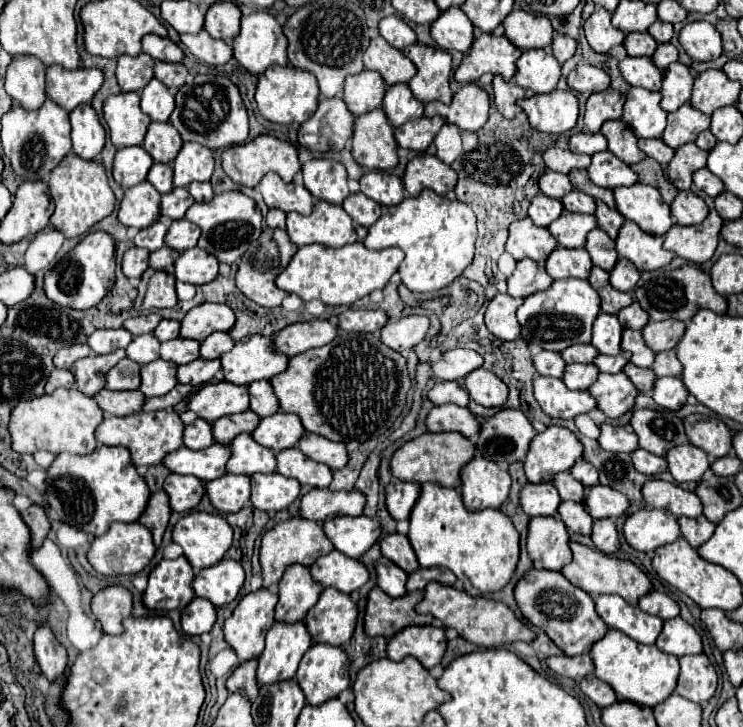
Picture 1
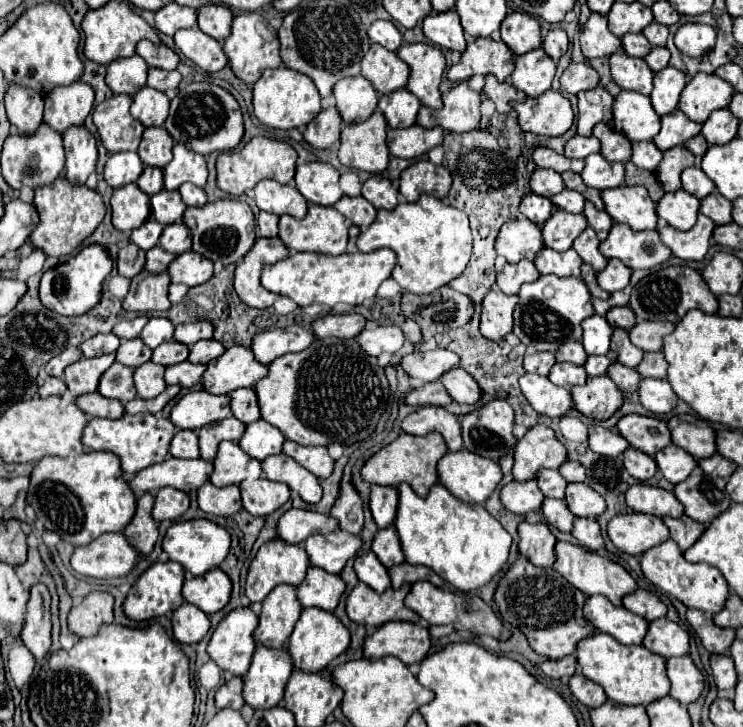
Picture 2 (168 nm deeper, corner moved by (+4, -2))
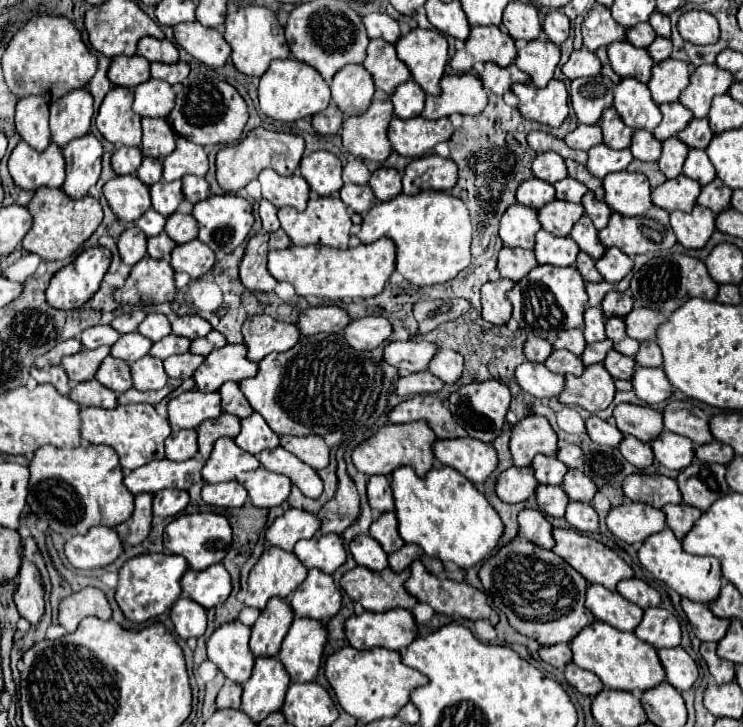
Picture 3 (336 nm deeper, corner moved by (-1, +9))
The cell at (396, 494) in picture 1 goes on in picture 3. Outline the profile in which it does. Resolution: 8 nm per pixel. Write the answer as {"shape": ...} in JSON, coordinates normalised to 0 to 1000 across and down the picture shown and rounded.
{"shape":[[[501,653],[495,656],[495,692],[501,700],[509,700],[511,706],[517,703],[530,703],[530,686],[528,686],[528,673],[522,656]]]}

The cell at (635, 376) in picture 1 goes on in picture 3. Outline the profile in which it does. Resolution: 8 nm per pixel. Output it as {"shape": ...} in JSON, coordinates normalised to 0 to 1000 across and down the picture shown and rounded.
{"shape":[[[821,480],[821,486],[813,494],[813,505],[818,508],[818,513],[826,521],[848,521],[856,499],[853,499],[853,491],[843,491],[843,488]]]}

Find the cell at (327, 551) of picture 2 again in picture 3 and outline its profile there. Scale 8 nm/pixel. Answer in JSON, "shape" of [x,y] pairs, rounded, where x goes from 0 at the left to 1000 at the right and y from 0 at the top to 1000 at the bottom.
{"shape":[[[452,733],[423,736],[420,741],[406,741],[396,752],[396,763],[412,783],[431,783],[433,788],[447,791],[463,772],[466,755],[460,739]]]}

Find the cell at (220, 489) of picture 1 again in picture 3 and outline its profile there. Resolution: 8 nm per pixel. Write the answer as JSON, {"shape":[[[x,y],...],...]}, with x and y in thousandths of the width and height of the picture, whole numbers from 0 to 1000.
{"shape":[[[310,662],[310,664],[275,667],[272,686],[275,686],[275,692],[291,695],[291,697],[323,697],[326,692],[331,692],[334,678],[323,664]]]}

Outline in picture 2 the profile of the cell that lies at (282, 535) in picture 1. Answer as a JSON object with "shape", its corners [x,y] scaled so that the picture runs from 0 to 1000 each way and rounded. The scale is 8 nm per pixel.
{"shape":[[[367,740],[357,746],[332,787],[332,803],[330,803],[330,817],[338,828],[354,828],[357,820],[373,806],[373,803],[394,803],[402,806],[405,798],[410,795],[410,787],[416,781],[416,765],[410,765],[410,754],[405,748],[384,748],[378,740]]]}

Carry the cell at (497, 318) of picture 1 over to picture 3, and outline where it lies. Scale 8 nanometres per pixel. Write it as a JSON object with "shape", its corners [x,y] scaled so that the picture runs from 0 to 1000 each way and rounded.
{"shape":[[[670,384],[649,392],[649,436],[662,447],[678,447],[689,433],[689,420],[681,403],[692,395],[686,384]]]}

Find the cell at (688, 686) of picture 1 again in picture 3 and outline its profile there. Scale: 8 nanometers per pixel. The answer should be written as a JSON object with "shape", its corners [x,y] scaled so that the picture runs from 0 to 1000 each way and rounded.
{"shape":[[[918,890],[886,893],[886,904],[896,923],[896,937],[907,942],[913,950],[929,948],[939,934],[939,917]]]}

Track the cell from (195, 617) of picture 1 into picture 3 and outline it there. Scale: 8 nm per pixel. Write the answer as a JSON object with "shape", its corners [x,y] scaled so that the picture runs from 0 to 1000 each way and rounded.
{"shape":[[[242,821],[231,832],[229,851],[234,857],[237,873],[245,879],[269,876],[277,868],[277,840],[266,829],[261,829],[250,821]]]}

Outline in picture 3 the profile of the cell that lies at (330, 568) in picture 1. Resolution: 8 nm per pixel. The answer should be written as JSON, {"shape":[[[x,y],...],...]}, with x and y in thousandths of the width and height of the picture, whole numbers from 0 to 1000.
{"shape":[[[417,783],[412,799],[390,821],[390,835],[396,849],[441,854],[458,840],[460,816],[444,791]]]}

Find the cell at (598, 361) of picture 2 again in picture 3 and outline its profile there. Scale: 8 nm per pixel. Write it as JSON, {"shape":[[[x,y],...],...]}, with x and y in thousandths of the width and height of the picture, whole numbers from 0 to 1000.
{"shape":[[[821,466],[808,469],[808,472],[794,472],[794,475],[789,475],[789,480],[786,480],[786,486],[783,486],[786,502],[791,505],[791,502],[799,502],[799,499],[810,499],[813,491],[816,491],[816,486],[818,486],[821,480],[824,480],[824,469],[821,469]]]}

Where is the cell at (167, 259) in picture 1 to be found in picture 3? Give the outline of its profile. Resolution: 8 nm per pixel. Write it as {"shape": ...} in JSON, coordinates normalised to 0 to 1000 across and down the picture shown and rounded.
{"shape":[[[215,320],[213,326],[202,326],[199,329],[199,351],[205,356],[221,356],[221,359],[226,359],[234,340],[237,340],[237,334],[229,331],[229,326],[223,320]]]}

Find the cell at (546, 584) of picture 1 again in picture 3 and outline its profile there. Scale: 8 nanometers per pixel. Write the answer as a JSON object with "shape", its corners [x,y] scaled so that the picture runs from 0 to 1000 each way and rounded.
{"shape":[[[700,736],[659,763],[649,774],[643,794],[651,813],[659,818],[662,832],[684,849],[684,857],[697,871],[721,879],[724,884],[738,882],[727,887],[767,884],[775,871],[799,854],[799,846],[786,835],[791,802],[778,791],[778,785],[748,761],[729,755]]]}

